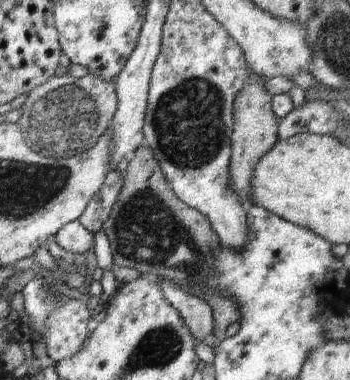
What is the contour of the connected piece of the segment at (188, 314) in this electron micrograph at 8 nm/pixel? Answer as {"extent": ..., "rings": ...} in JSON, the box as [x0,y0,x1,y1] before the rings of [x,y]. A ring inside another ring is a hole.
{"extent":[161,279,218,348],"rings":[[[161,279],[161,289],[165,299],[178,311],[198,342],[215,348],[218,342],[215,335],[213,310],[210,305],[200,297],[187,295],[168,279]]]}

